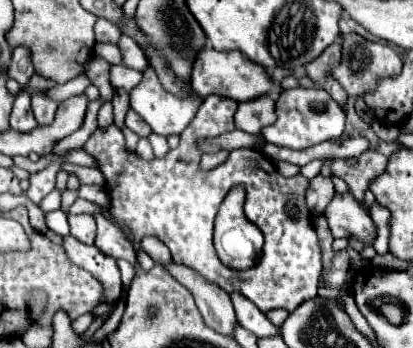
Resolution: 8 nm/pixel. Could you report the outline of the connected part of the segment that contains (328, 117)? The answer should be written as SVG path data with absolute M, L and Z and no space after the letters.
M293 88L283 90L275 102L277 120L275 124L261 130L263 138L277 146L287 146L293 150L309 148L309 144L319 144L325 140L335 140L345 130L345 112L343 108L321 88Z

